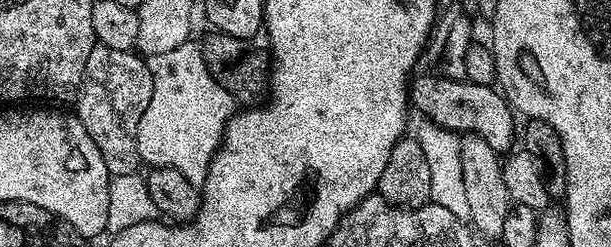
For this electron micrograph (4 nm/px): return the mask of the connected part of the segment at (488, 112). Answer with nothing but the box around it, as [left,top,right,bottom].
[408,75,517,155]

